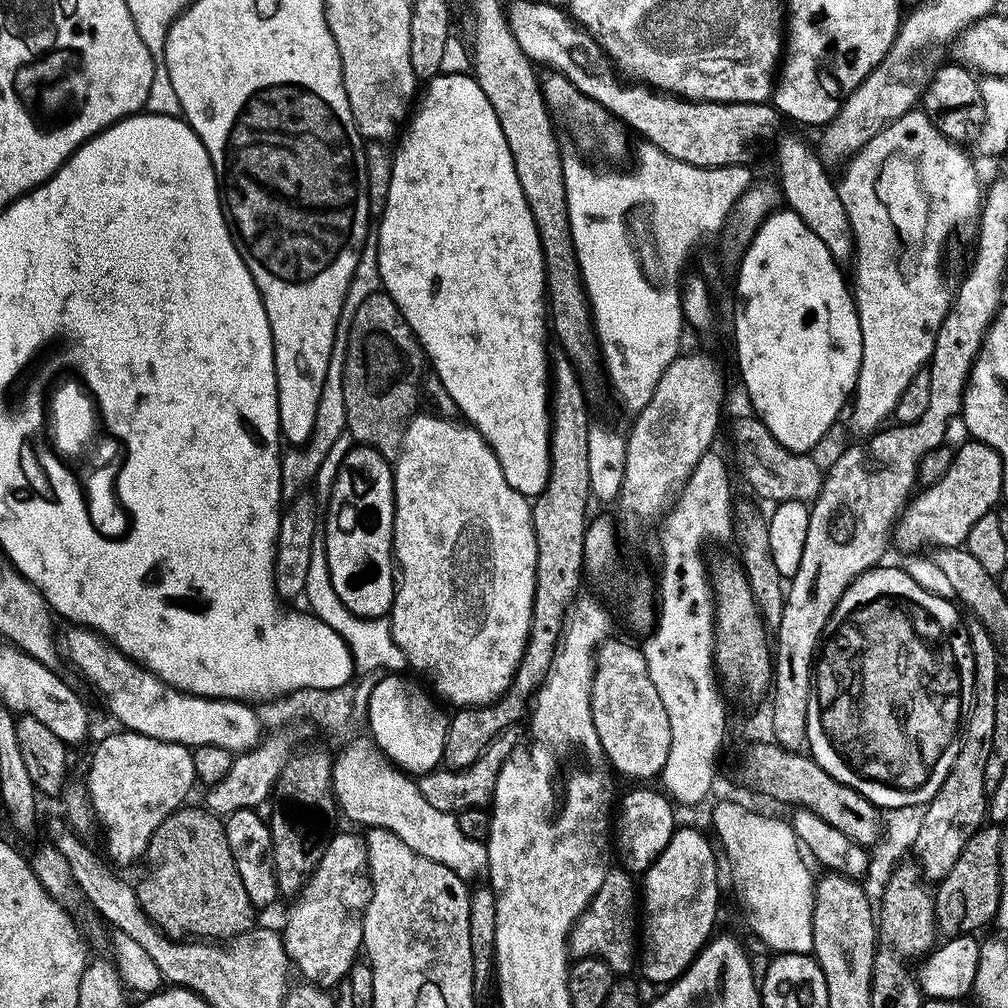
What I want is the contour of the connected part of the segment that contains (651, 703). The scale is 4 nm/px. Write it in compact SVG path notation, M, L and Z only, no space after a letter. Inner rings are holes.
M609 638L596 649L596 673L594 674L594 682L592 683L592 713L594 714L594 730L598 730L598 738L600 739L601 753L606 757L607 763L611 765L617 773L621 772L624 776L629 776L632 780L640 780L636 782L648 782L648 779L659 777L660 772L666 766L666 754L670 754L670 718L666 714L662 698L659 697L658 690L654 686L654 682L650 678L650 670L647 669L646 658L643 657L641 649L635 644L627 644L624 640L616 640L617 638Z

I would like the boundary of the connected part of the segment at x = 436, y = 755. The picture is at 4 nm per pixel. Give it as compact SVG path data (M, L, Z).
M393 675L392 684L379 682L374 688L370 694L366 723L376 747L396 768L408 774L431 772L444 759L449 717L446 712L444 716L443 710L418 685L402 677Z

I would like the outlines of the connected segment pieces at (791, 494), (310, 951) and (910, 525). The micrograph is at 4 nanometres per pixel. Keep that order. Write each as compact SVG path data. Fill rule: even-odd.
M747 414L732 428L732 440L736 443L736 460L744 467L744 480L764 500L781 504L787 500L811 502L824 485L824 472L811 459L811 455L791 452L766 430L755 415Z
M337 831L332 839L328 841L326 846L326 854L322 854L322 862L318 862L318 866L312 871L312 877L308 883L304 885L304 891L291 901L292 904L288 908L288 917L284 920L284 928L282 927L282 935L284 938L284 949L288 955L289 961L308 979L307 983L312 986L319 986L325 990L331 989L331 984L336 984L347 977L348 972L352 969L352 965L357 963L358 957L362 952L364 942L364 915L368 909L368 900L372 896L372 876L368 873L368 851L364 845L365 837L363 835L355 836L352 832Z
M981 440L965 441L956 448L954 462L944 477L920 490L924 492L917 491L900 513L894 529L894 544L901 548L901 553L916 554L921 551L919 548L961 547L968 539L970 526L997 507L1006 476L1000 456Z

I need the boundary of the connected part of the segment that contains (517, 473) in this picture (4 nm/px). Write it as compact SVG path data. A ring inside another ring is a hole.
M471 74L462 76L436 75L427 81L428 89L419 97L420 109L411 113L403 133L404 141L400 149L395 149L392 157L392 177L390 178L390 198L386 198L386 210L378 217L378 270L381 271L383 291L398 306L404 321L416 336L424 350L427 363L434 371L435 379L446 386L450 398L454 398L459 415L482 434L482 438L494 450L506 474L506 482L518 490L518 494L535 498L546 490L550 475L550 438L552 421L550 419L550 309L546 303L544 286L544 259L538 230L534 226L534 214L522 194L522 182L518 182L518 170L514 170L514 158L510 158L510 146L506 146L506 134L498 126L498 114L490 106L490 98L482 94L476 77Z

